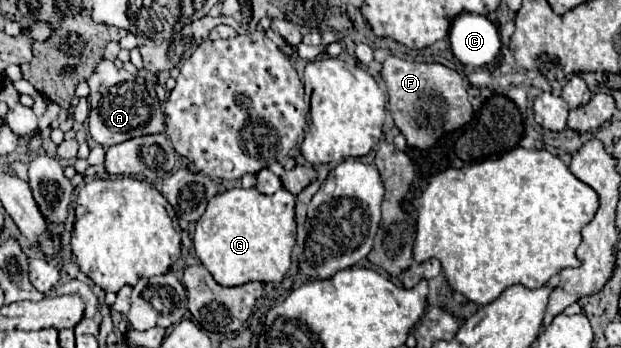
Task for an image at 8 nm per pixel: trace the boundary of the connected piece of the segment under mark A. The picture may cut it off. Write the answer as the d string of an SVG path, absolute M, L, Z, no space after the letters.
M101 58L101 62L97 64L93 76L87 80L87 84L91 88L91 94L89 94L89 106L91 106L91 112L89 112L89 132L91 132L91 138L97 144L109 148L109 146L121 144L121 142L137 138L137 136L149 136L149 134L161 134L161 132L165 132L163 108L161 108L161 102L157 98L153 82L145 80L139 74L133 76L125 68L117 68L111 60Z

